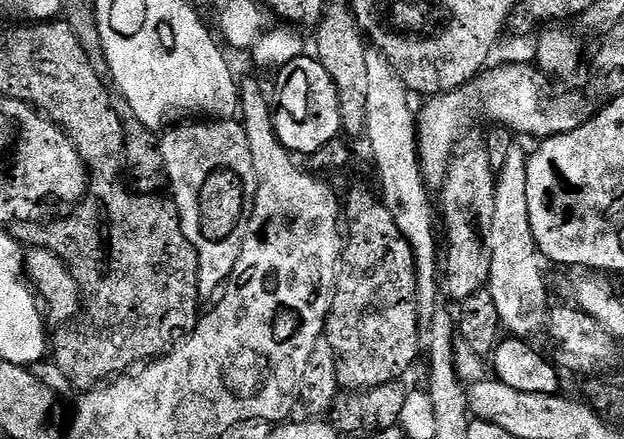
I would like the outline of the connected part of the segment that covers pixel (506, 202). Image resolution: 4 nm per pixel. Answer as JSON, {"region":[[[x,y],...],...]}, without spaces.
{"region":[[[520,143],[513,144],[510,155],[506,155],[505,166],[498,171],[496,179],[496,198],[494,199],[494,215],[490,227],[490,279],[486,286],[493,296],[498,309],[500,324],[511,336],[521,339],[532,339],[536,332],[543,330],[550,320],[550,304],[548,305],[548,285],[544,282],[544,269],[540,266],[541,254],[536,248],[534,231],[530,227],[530,211],[526,207],[526,167],[529,154],[524,153]]]}

